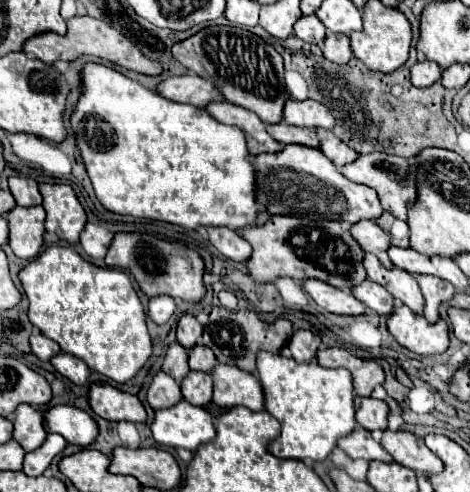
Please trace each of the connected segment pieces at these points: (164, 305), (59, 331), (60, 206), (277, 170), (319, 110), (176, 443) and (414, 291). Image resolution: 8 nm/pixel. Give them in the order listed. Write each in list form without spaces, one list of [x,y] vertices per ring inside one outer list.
[[[159,295],[159,297],[149,299],[147,315],[151,317],[151,321],[161,325],[161,323],[169,321],[173,313],[175,313],[175,301],[169,295]]]
[[[53,245],[35,257],[25,269],[21,269],[19,281],[29,299],[29,321],[45,337],[57,341],[61,351],[81,357],[91,371],[97,371],[117,383],[127,383],[149,361],[153,345],[145,327],[145,313],[139,297],[135,295],[131,279],[123,271],[97,267],[85,261],[75,249]]]
[[[41,183],[39,187],[45,197],[45,229],[57,233],[69,245],[77,245],[87,217],[75,191],[65,183]]]
[[[285,145],[281,153],[263,153],[255,157],[257,169],[257,203],[267,205],[271,215],[291,215],[305,219],[337,219],[359,223],[361,219],[379,219],[383,207],[377,191],[345,179],[339,167],[319,149]]]
[[[289,99],[285,103],[285,111],[283,111],[283,121],[287,125],[295,125],[295,127],[325,127],[325,129],[333,129],[333,113],[317,101],[295,101]]]
[[[183,399],[169,409],[155,411],[151,433],[159,445],[195,451],[199,445],[209,443],[215,437],[215,425],[213,417],[203,407]]]
[[[365,255],[363,265],[367,269],[369,279],[373,279],[375,283],[381,283],[399,303],[403,303],[411,311],[417,311],[419,315],[423,315],[425,299],[421,295],[421,289],[419,289],[415,277],[411,277],[407,271],[401,271],[399,267],[385,269],[375,255]]]

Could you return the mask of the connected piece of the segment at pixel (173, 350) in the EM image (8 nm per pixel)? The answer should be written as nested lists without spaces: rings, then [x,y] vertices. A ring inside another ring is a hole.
[[[173,341],[167,347],[165,359],[163,359],[163,367],[161,367],[167,375],[171,375],[175,381],[181,381],[187,373],[189,373],[189,365],[187,365],[187,349],[183,349],[177,341]]]

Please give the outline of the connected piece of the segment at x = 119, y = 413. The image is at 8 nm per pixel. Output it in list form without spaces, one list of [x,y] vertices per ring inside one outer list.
[[[93,383],[89,387],[89,407],[107,421],[139,423],[147,419],[145,407],[135,395],[123,393],[109,383]]]

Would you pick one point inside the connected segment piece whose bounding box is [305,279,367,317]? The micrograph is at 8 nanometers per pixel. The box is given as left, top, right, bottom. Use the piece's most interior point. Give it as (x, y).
(336, 301)

